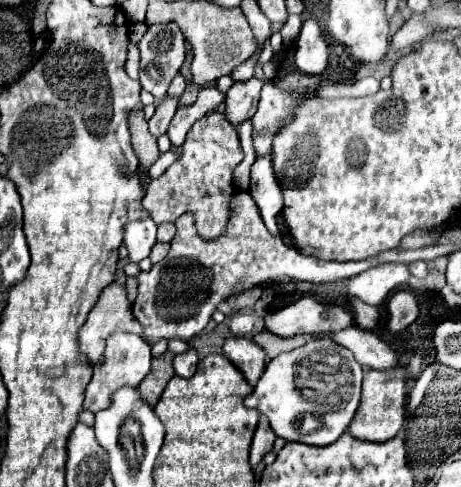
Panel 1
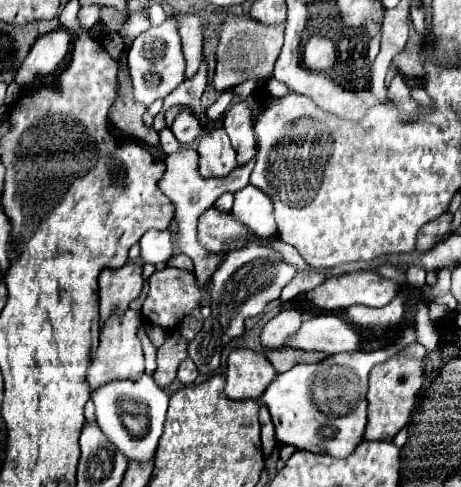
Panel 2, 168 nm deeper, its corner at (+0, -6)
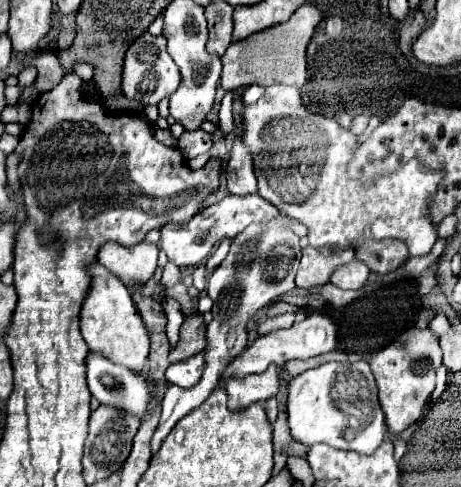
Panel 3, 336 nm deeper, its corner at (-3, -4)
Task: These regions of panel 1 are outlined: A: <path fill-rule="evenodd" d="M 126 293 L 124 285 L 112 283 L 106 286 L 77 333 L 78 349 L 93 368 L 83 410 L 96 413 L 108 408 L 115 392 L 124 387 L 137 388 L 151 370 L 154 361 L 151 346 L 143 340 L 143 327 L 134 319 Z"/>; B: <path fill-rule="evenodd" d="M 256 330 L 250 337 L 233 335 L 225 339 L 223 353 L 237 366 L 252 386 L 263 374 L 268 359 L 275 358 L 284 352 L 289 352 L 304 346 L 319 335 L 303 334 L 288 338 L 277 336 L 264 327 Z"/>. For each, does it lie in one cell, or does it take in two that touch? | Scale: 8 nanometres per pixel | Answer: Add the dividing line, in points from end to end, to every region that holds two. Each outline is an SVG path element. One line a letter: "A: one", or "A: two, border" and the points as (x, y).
A: two, border (141, 336), (128, 331), (113, 332), (105, 340), (104, 351), (93, 369)
B: two, border (250, 336), (265, 351), (268, 358)

